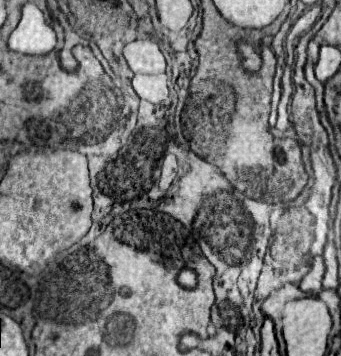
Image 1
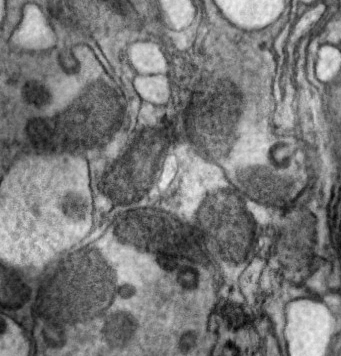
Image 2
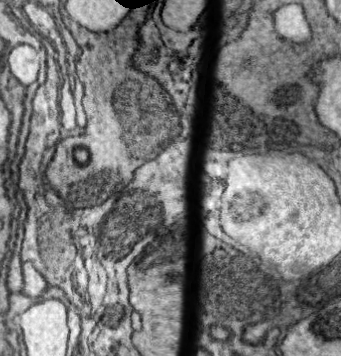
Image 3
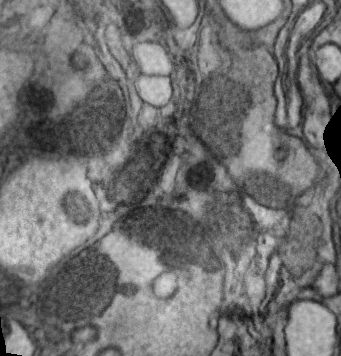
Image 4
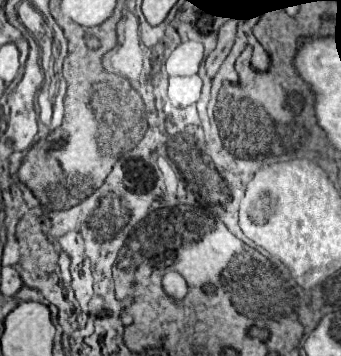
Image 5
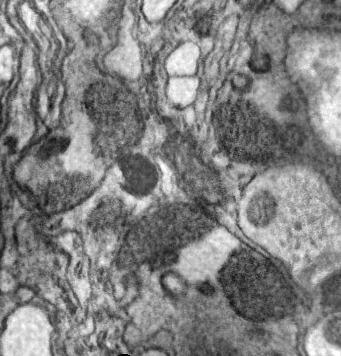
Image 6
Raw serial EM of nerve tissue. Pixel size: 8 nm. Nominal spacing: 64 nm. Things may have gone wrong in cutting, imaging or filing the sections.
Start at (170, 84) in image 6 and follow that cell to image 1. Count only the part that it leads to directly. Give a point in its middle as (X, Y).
(153, 89)

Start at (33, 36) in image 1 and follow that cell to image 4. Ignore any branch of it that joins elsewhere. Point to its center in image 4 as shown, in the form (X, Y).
(42, 16)

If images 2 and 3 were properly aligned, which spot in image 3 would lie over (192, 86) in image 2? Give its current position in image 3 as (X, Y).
(170, 87)

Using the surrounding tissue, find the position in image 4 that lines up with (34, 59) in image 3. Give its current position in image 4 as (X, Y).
(319, 58)

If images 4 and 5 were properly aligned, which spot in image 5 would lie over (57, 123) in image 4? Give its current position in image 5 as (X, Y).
(283, 123)

